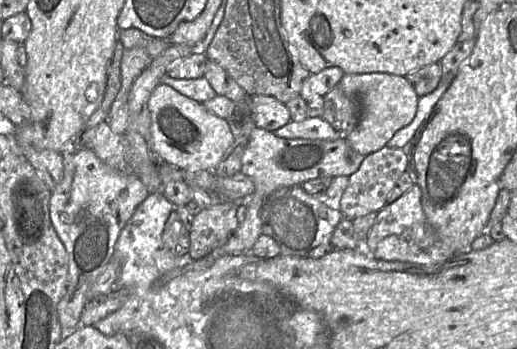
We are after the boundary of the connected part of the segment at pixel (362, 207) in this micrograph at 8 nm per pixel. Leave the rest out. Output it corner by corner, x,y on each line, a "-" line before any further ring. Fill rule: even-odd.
384,147
365,156
359,169
349,177
349,184
340,200
340,211
345,218
354,220
370,213
378,213
400,176
408,171
409,156
406,149

